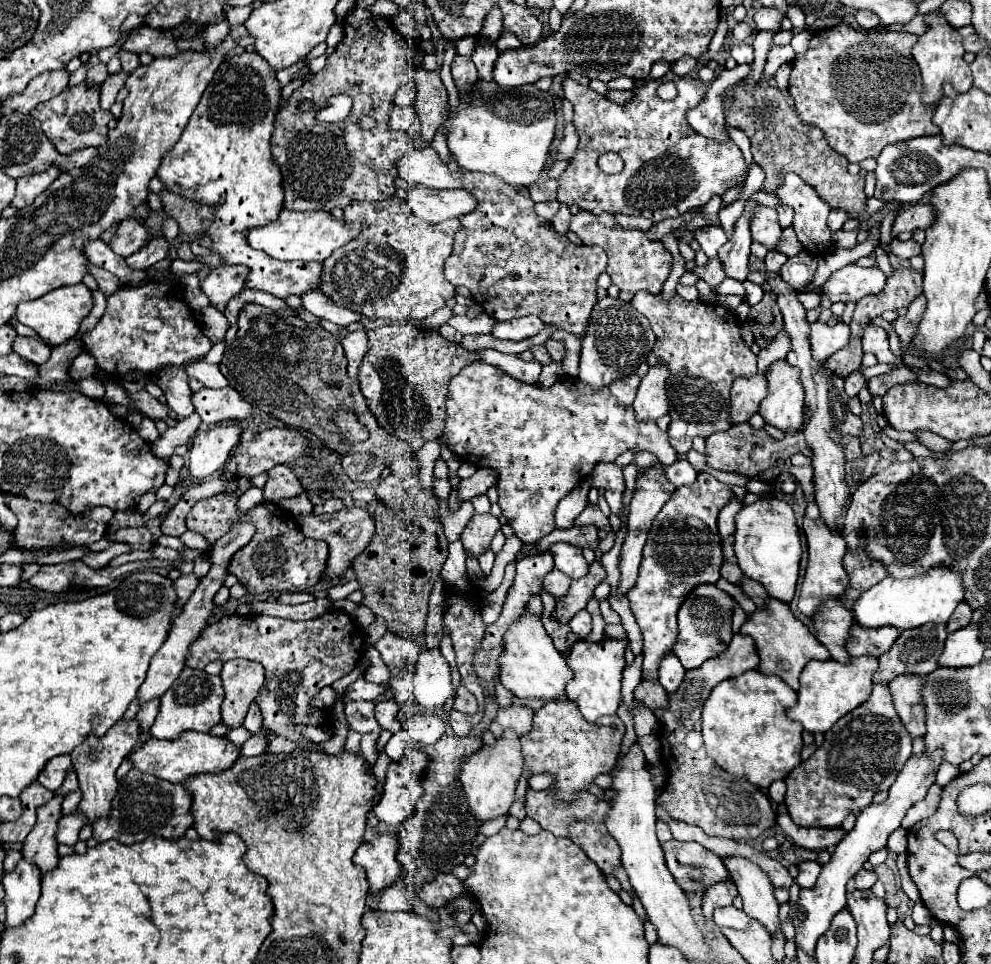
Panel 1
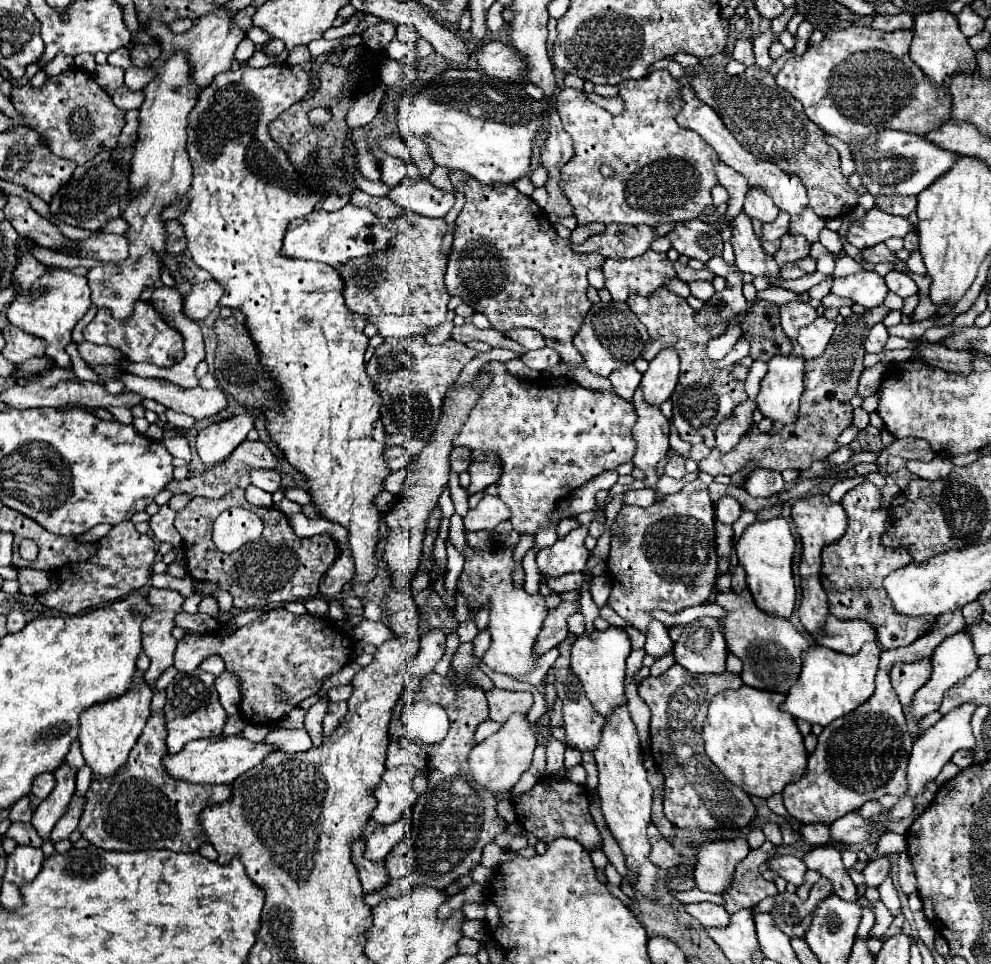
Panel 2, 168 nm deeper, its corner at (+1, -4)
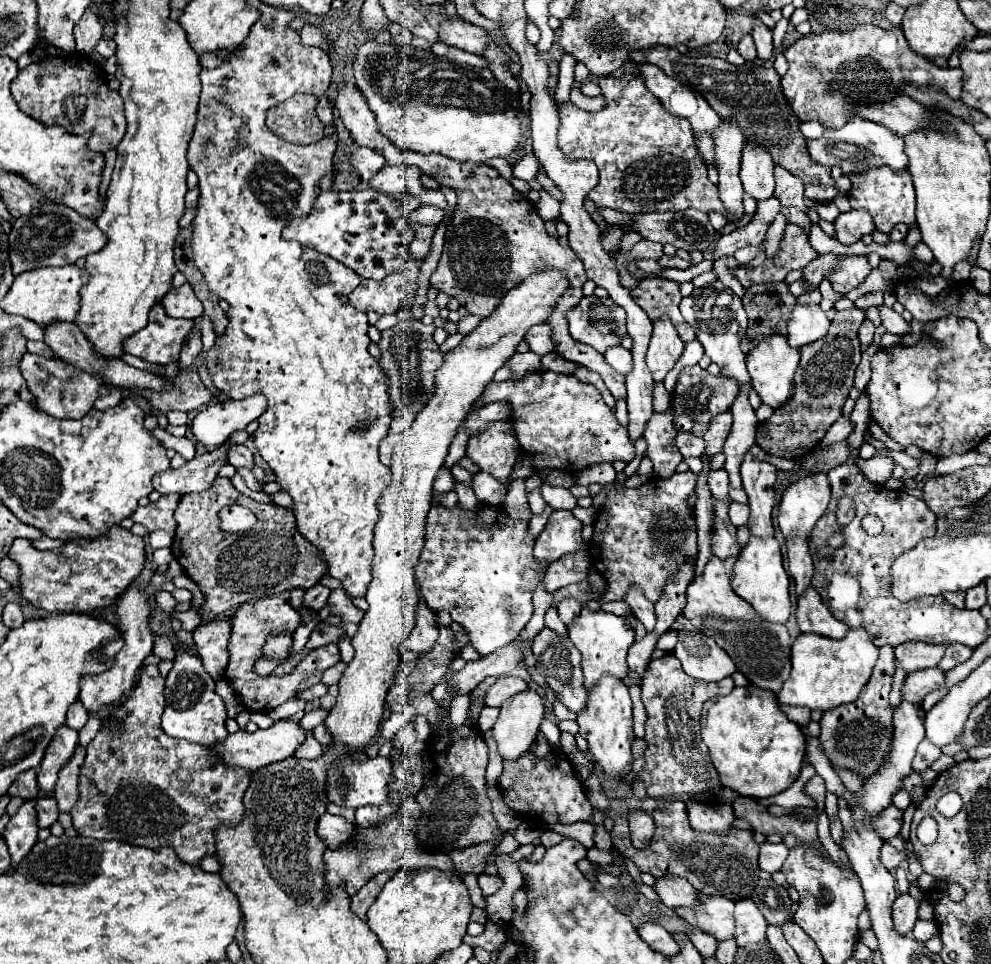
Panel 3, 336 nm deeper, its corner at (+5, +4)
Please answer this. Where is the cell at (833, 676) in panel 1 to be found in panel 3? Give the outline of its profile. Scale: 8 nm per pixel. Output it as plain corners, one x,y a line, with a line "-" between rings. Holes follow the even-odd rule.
850,628
840,640
832,640
820,634
798,634
792,644
790,660
792,672
778,694
778,702
806,706
810,710
830,710
858,698
878,660
878,648
870,642
870,636
862,628

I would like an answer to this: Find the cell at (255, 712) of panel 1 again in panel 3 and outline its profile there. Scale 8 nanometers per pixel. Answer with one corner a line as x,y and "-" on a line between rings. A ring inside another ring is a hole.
293,697
284,704
276,707
274,710
271,710
268,715
273,719
273,721
277,722
294,715
299,711
303,711
304,708
305,702
298,700
297,697

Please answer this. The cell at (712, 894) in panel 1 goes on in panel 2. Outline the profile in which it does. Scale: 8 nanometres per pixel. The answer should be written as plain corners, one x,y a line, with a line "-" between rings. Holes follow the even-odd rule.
720,840
706,842
698,854
698,866
694,872
696,888
710,894
724,894
734,880
736,864
746,858
750,846
746,840

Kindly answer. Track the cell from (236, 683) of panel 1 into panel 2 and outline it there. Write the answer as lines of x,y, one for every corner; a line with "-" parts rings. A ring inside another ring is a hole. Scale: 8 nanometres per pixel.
224,670
218,678
216,678
216,690
220,694
220,704
224,706
228,716
234,716
240,712
240,704
242,704
242,682
238,676
234,676
234,672

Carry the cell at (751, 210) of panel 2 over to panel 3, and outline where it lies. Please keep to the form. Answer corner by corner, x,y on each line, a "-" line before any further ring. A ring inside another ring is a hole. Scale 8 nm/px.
746,138
746,144
742,148
742,170
740,178
744,184
744,192
748,192
756,200
770,198
774,194
774,162
770,154
752,142
752,138

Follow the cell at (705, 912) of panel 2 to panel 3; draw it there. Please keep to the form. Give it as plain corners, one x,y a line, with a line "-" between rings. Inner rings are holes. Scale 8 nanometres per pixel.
662,876
662,878
656,878
652,888
660,896
660,900
670,908
698,904
698,892
690,886
690,882
686,878

